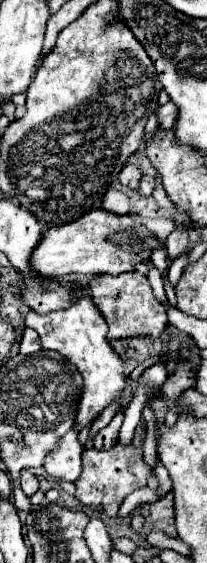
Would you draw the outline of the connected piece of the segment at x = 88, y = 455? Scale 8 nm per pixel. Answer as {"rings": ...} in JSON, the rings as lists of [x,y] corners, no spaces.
{"rings":[[[117,441],[107,451],[99,451],[91,447],[83,451],[83,473],[75,481],[75,487],[77,487],[75,499],[79,499],[83,505],[101,505],[105,515],[117,517],[123,499],[129,493],[147,487],[149,477],[151,477],[151,467],[143,459],[143,445],[141,447],[135,447],[133,443],[121,445]]]}

